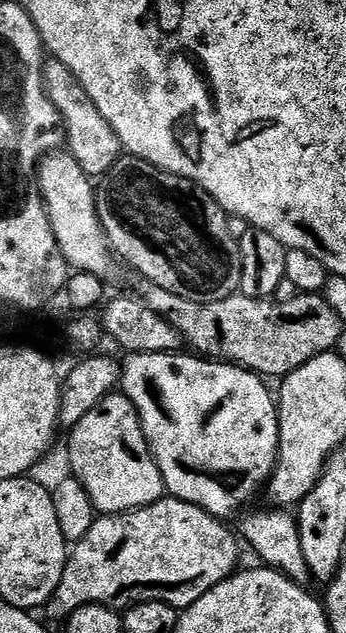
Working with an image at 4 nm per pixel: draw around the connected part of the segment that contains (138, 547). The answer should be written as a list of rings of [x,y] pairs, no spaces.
[[[171,496],[133,512],[99,515],[91,524],[94,532],[88,530],[88,533],[94,536],[94,540],[90,540],[90,544],[94,544],[94,556],[102,556],[102,560],[94,564],[94,572],[102,572],[102,605],[128,608],[141,601],[155,601],[182,610],[194,605],[237,569],[238,542],[219,520],[202,507]]]

